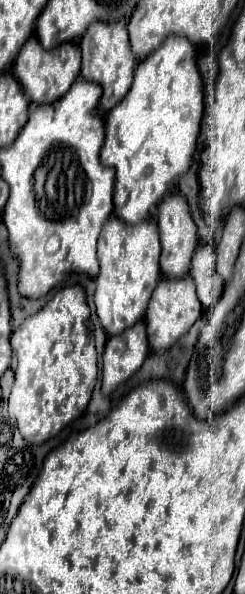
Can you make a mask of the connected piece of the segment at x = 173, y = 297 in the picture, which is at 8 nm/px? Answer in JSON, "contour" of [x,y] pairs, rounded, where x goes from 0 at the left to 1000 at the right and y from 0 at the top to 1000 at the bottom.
{"contour":[[[751,463],[735,470],[686,470],[661,466],[604,507],[604,524],[596,524],[596,540],[604,540],[604,574],[629,591],[669,591],[702,584],[767,554],[792,547],[792,540],[824,527],[824,510],[800,493],[792,470],[776,463]]]}

